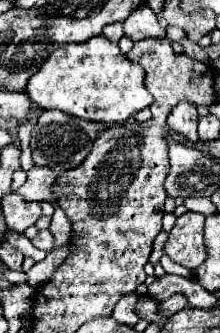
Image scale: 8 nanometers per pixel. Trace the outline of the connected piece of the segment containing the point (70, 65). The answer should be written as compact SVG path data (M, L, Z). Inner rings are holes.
M98 35L82 45L60 45L38 69L38 73L34 73L34 77L30 77L28 85L26 85L26 95L30 97L32 103L36 103L40 109L58 109L66 115L72 117L80 117L86 121L98 121L98 123L122 123L128 117L132 117L136 111L146 109L154 97L146 91L144 87L144 71L130 63L118 49L116 43L110 43L106 37Z

